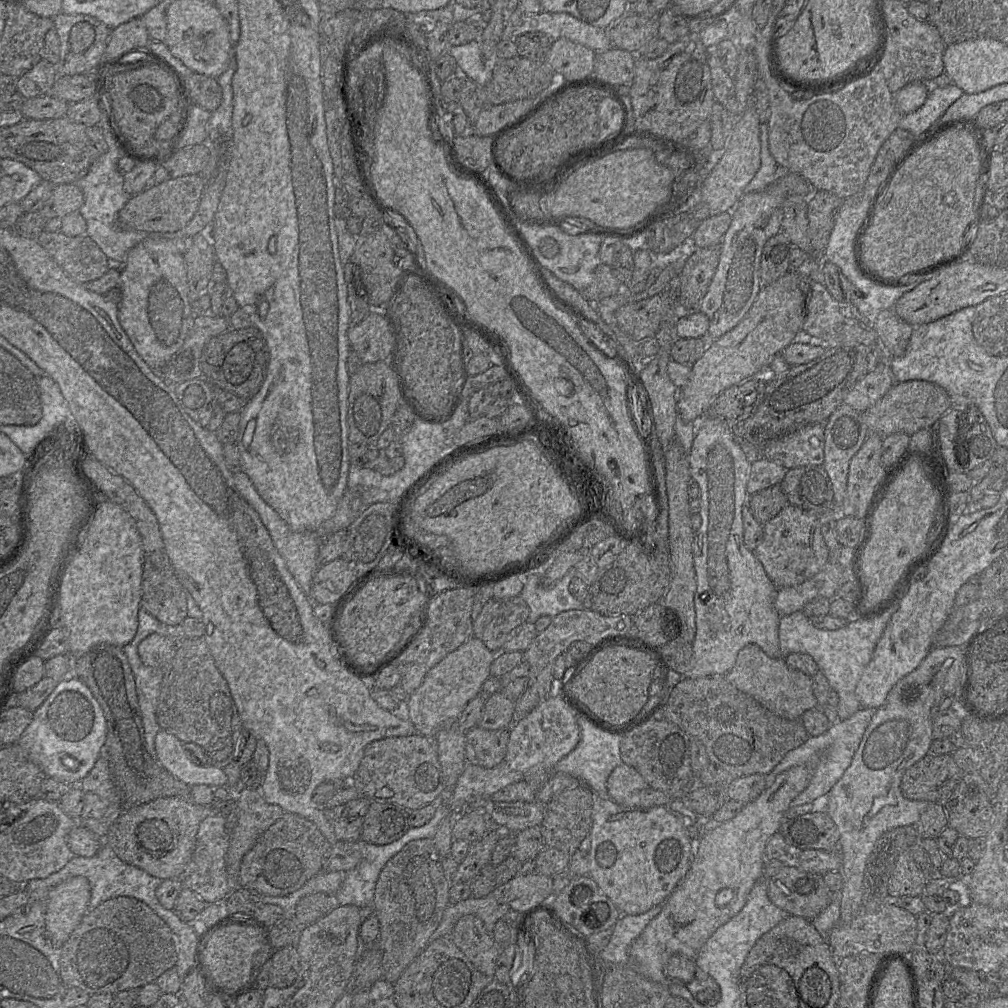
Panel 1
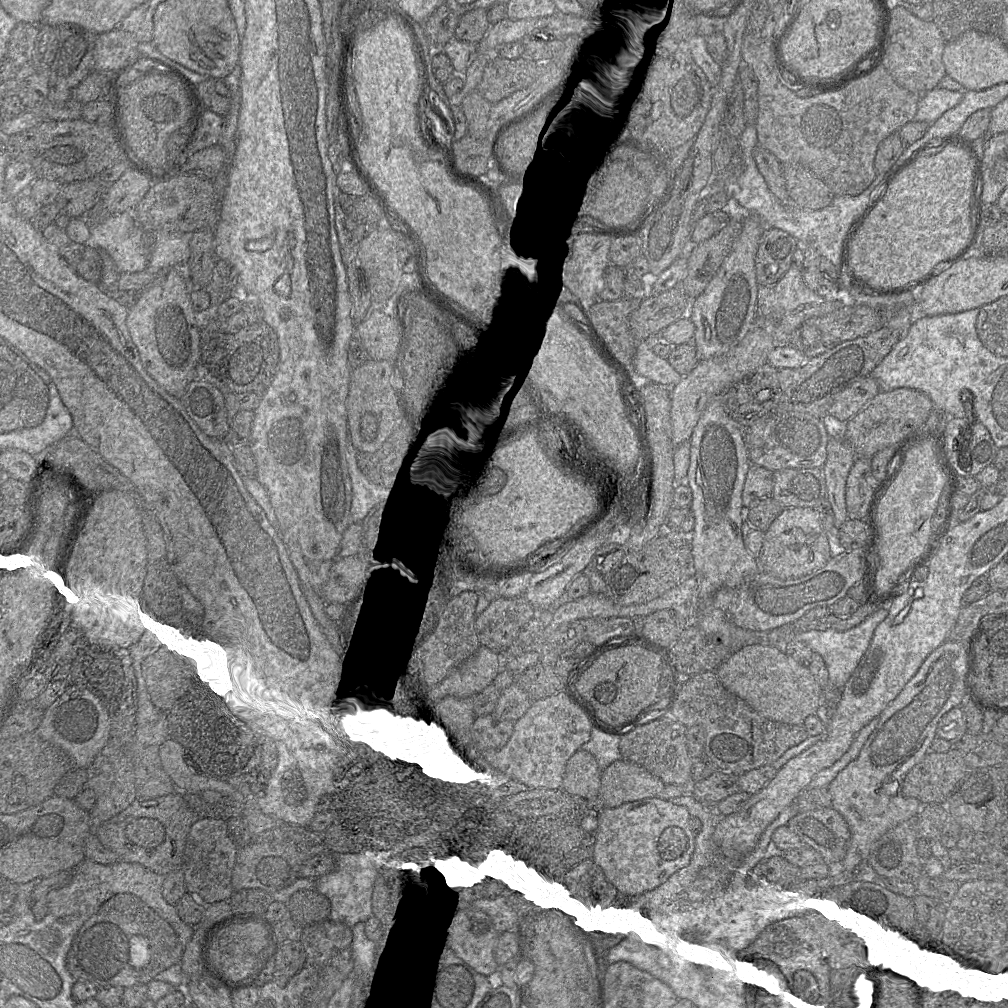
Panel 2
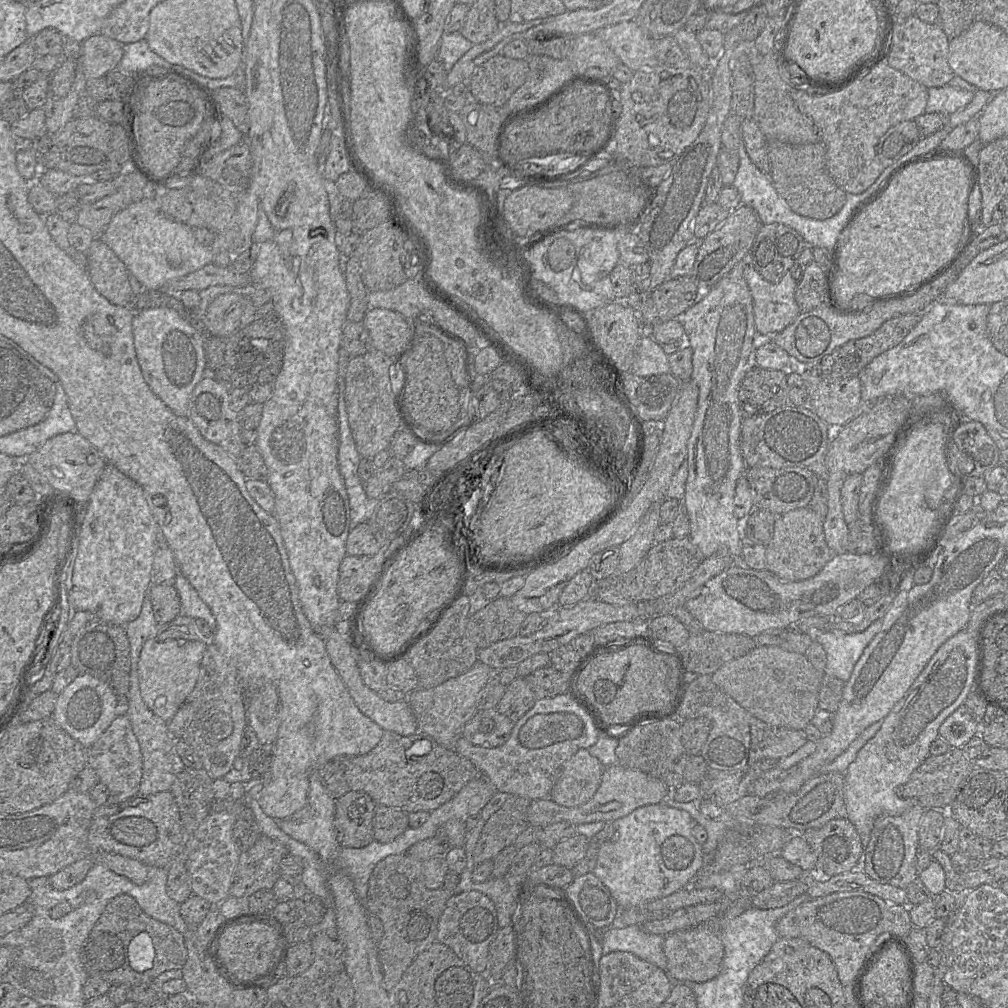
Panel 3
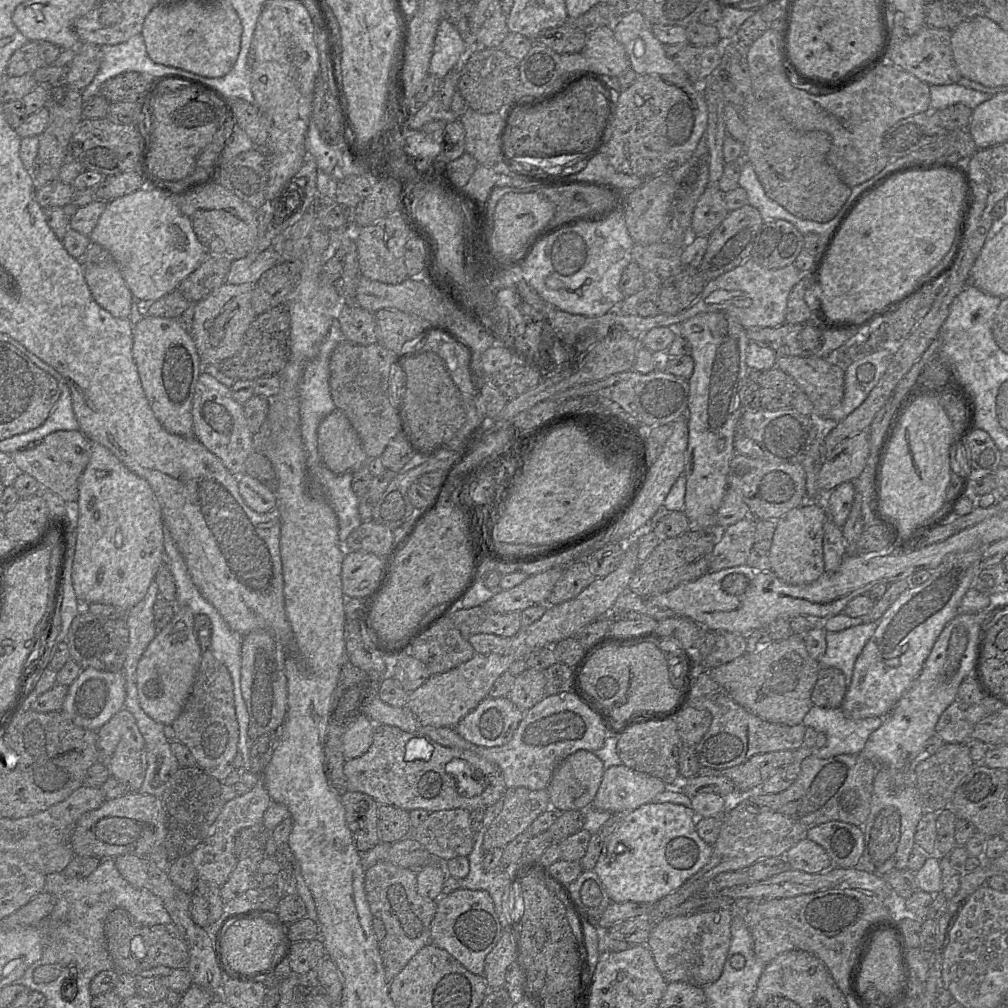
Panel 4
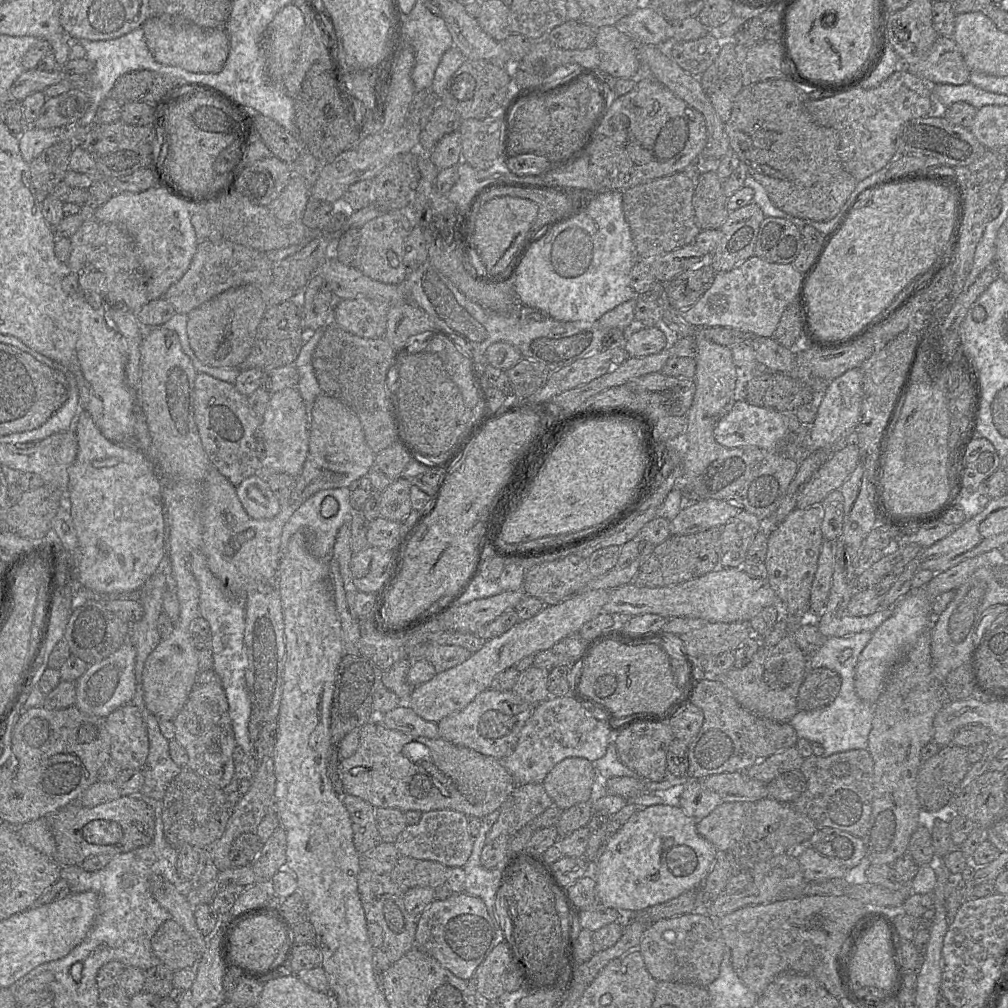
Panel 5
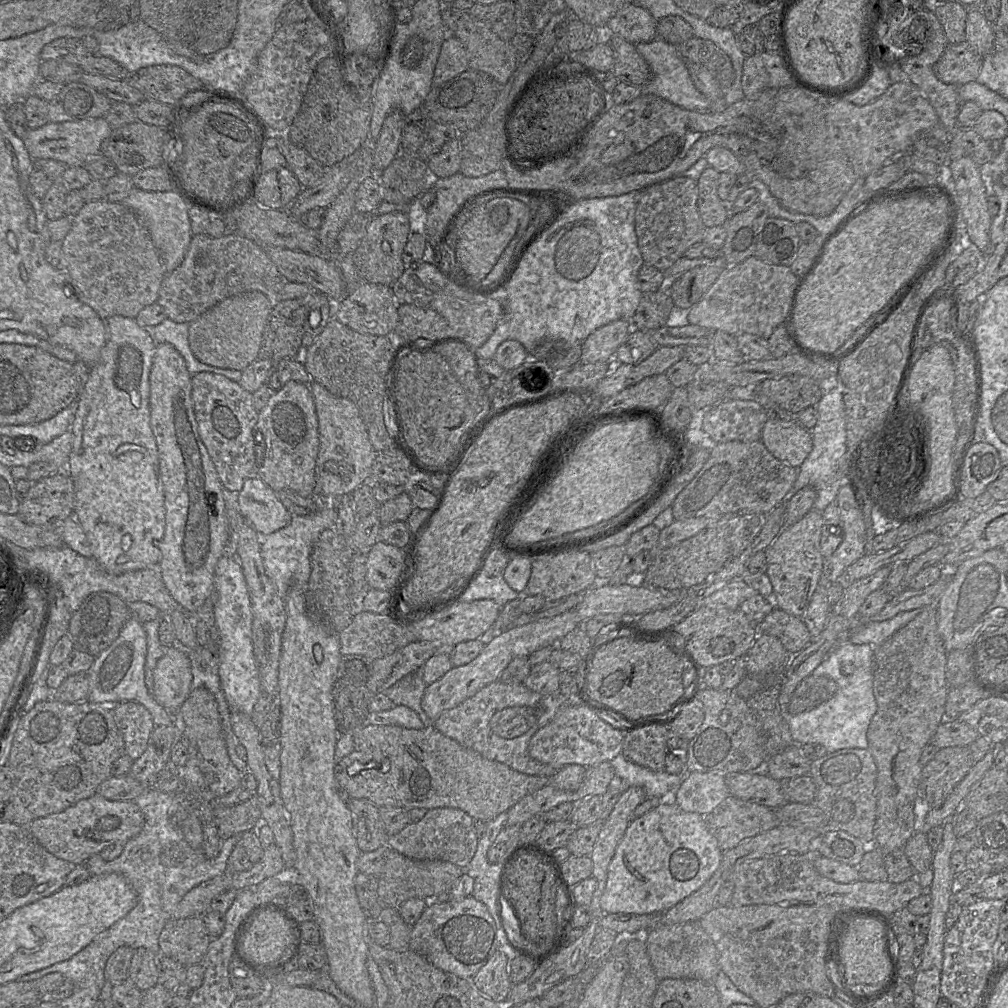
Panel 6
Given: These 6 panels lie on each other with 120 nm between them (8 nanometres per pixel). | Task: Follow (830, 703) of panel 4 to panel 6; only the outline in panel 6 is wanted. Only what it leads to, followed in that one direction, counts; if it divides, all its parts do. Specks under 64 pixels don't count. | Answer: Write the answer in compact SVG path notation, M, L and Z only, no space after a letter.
M809 675L796 686L785 707L786 716L812 709L829 700L836 692L837 684L825 676Z

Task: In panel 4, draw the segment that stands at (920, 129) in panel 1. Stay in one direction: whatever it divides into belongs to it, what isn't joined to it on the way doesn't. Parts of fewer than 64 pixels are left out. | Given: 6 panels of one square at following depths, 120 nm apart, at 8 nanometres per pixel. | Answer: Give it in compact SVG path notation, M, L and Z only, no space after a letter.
M958 83L929 86L931 111L939 111L955 104L964 104L974 110L978 105L988 101L993 96L966 88Z

